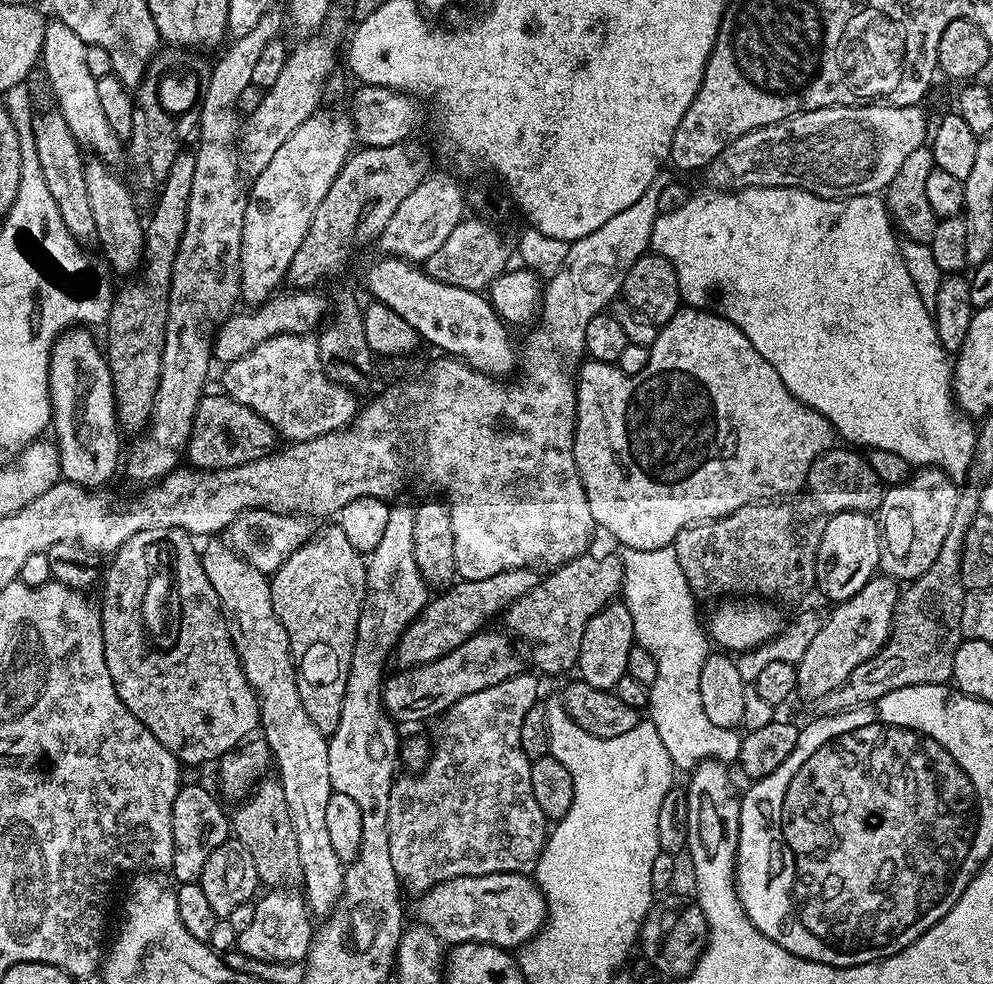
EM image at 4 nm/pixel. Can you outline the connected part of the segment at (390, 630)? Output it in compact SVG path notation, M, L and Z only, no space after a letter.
M403 504L393 505L389 509L382 538L370 553L366 564L367 586L364 610L359 616L355 649L352 652L351 670L348 672L346 688L346 694L360 692L363 700L367 699L370 691L375 691L378 686L368 680L369 676L377 676L374 665L387 659L385 652L397 644L411 622L413 625L430 598L428 585L421 575L414 556L415 520L415 509Z

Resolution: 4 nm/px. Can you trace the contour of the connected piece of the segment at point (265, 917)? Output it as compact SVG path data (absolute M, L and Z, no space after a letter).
M272 888L255 901L254 922L238 935L238 948L255 960L272 960L275 964L300 962L313 951L313 917L301 893L292 888Z

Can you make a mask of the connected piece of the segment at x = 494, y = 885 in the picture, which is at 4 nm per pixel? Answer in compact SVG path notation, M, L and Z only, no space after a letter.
M495 872L494 874L486 874L485 876L460 876L457 880L448 880L445 884L440 884L437 888L433 888L431 892L423 897L424 900L424 920L423 923L431 928L441 941L447 942L449 945L458 944L492 944L496 948L505 950L516 950L516 947L527 945L545 927L548 919L548 903L544 900L543 894L536 886L535 879L529 878L527 875L518 872Z

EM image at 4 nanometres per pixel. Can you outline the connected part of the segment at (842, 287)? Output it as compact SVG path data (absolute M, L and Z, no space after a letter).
M740 188L736 192L708 192L705 196L689 195L688 200L673 213L659 214L651 221L650 244L651 251L658 256L666 257L676 270L680 298L685 305L701 310L711 310L725 316L778 370L782 382L804 404L810 404L816 412L831 421L838 431L841 441L861 449L893 451L904 458L911 466L917 464L937 464L951 481L959 481L967 477L972 456L976 453L977 429L964 424L959 428L952 418L954 412L954 368L950 363L950 353L938 340L938 330L933 309L920 300L918 289L906 271L903 259L900 257L900 244L892 233L893 223L888 214L888 205L879 195L850 196L844 199L828 199L818 197L813 192L803 192L800 188Z

